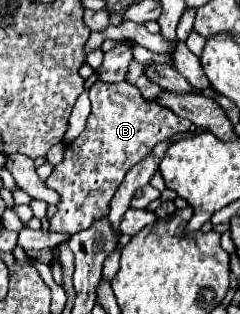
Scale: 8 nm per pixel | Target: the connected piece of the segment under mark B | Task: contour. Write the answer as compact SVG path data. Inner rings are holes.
M98 80L90 88L90 102L92 112L88 116L86 130L66 144L64 160L54 166L46 180L46 186L60 194L58 212L50 218L52 232L76 234L86 230L98 216L108 212L110 200L124 180L124 174L138 164L154 148L154 144L178 132L188 132L192 126L188 120L180 120L170 108L144 100L138 88L128 82L108 84Z

